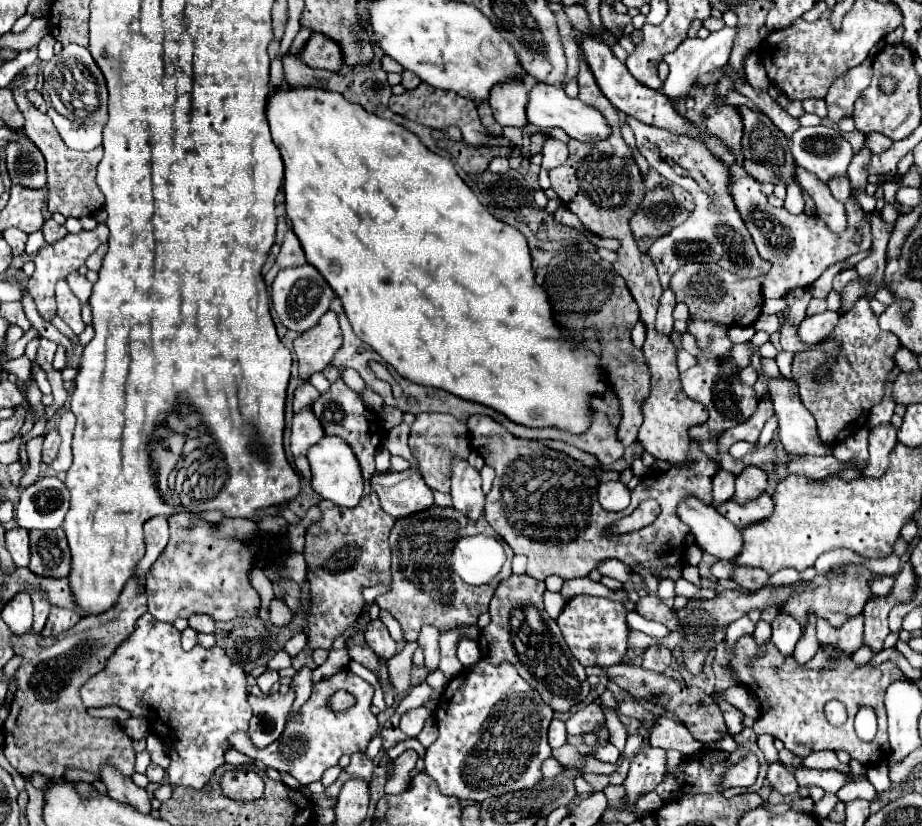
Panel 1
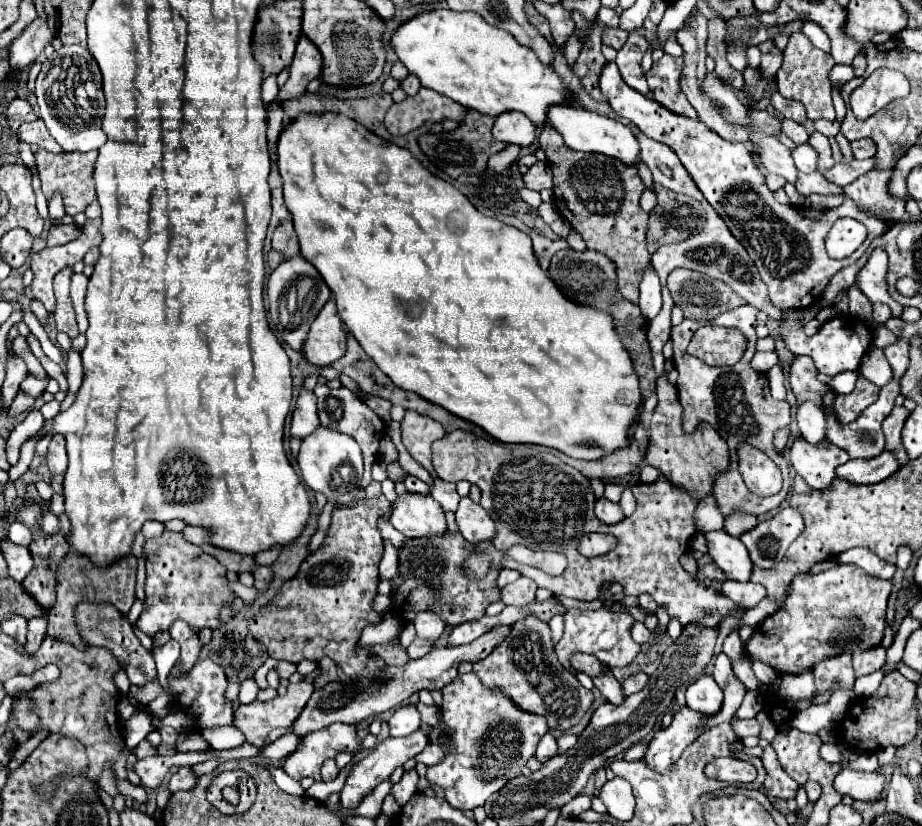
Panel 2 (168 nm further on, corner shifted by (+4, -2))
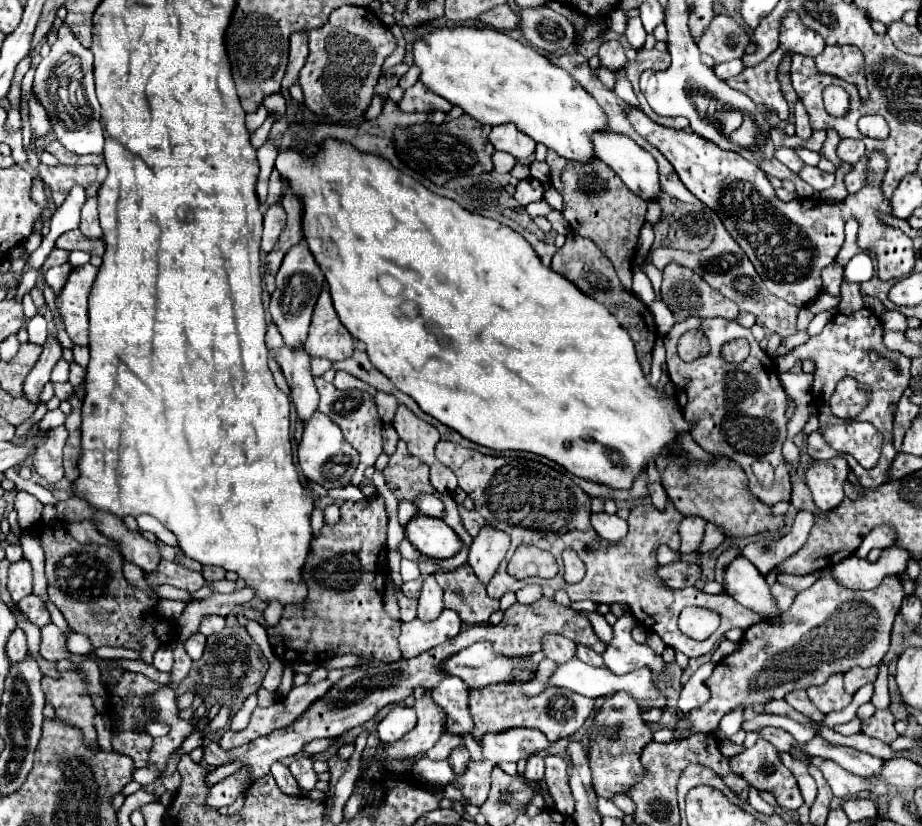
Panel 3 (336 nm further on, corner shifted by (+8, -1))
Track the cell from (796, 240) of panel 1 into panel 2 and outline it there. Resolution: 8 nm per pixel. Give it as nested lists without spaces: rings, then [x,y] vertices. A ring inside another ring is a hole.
[[[608,63],[604,67],[600,77],[600,89],[608,99],[610,107],[620,117],[634,123],[650,139],[668,145],[678,155],[692,181],[696,181],[700,193],[716,209],[716,213],[720,213],[732,235],[744,245],[744,249],[756,263],[760,277],[768,287],[772,303],[780,309],[806,309],[814,305],[828,281],[832,279],[832,275],[842,267],[852,265],[868,249],[872,237],[884,235],[892,227],[884,225],[880,217],[864,213],[848,197],[840,207],[828,211],[814,211],[808,207],[792,207],[778,203],[772,191],[766,187],[766,177],[754,161],[754,157],[750,155],[750,147],[746,143],[730,143],[714,131],[710,131],[704,123],[680,117],[664,109],[660,103],[636,93],[634,89],[624,85],[614,63]],[[840,217],[850,217],[864,223],[868,227],[868,237],[864,245],[860,245],[852,255],[844,259],[832,259],[826,253],[824,239],[832,229],[834,221]]]

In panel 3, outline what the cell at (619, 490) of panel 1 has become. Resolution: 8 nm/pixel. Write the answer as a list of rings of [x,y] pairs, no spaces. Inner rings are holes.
[[[608,512],[592,514],[592,526],[598,532],[598,536],[602,536],[610,542],[616,542],[616,540],[624,538],[626,532],[628,532],[626,520],[618,518],[616,514],[608,514]]]

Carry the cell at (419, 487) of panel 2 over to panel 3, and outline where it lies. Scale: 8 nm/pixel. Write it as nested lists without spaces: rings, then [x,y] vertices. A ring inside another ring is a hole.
[[[420,492],[414,500],[416,508],[420,510],[420,514],[426,514],[426,516],[434,516],[434,518],[442,518],[444,514],[444,506],[442,502],[434,496],[434,494],[426,494],[426,492]]]

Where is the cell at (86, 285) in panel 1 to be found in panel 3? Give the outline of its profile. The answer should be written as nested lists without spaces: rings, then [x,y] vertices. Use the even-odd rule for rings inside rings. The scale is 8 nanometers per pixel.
[[[84,264],[74,268],[66,286],[60,292],[60,310],[66,324],[66,332],[74,344],[88,344],[88,292],[94,284],[98,268]]]

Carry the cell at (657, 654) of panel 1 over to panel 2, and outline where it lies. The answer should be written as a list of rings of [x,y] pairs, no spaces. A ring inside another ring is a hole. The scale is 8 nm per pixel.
[[[638,673],[638,675],[634,675],[634,677],[628,677],[628,679],[622,683],[622,693],[624,693],[624,697],[642,691],[644,685],[646,685],[646,681],[648,681],[648,675],[646,675],[646,673]]]

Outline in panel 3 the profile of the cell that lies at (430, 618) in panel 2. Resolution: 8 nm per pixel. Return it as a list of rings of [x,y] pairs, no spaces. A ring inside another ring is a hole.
[[[432,576],[424,580],[418,600],[418,618],[422,622],[434,622],[436,616],[440,616],[440,612],[444,610],[442,594],[444,592],[440,592],[440,586],[436,584],[436,580],[432,580]]]

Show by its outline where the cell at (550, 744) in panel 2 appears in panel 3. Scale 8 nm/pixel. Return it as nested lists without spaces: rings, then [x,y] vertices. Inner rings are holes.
[[[536,752],[536,754],[532,754],[532,756],[528,758],[524,776],[526,776],[528,780],[542,780],[542,778],[544,778],[544,756],[542,756],[540,752]]]

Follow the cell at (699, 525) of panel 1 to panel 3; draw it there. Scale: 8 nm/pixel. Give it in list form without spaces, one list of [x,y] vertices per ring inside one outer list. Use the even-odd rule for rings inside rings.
[[[738,554],[724,570],[724,588],[742,606],[752,608],[764,616],[764,620],[780,622],[780,612],[770,596],[770,588],[760,572]]]

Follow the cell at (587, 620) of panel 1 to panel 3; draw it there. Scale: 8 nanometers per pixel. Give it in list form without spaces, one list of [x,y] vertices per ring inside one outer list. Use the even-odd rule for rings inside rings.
[[[630,614],[616,620],[614,638],[610,640],[610,644],[602,652],[606,666],[614,674],[628,674],[628,672],[642,668],[642,666],[648,666],[654,672],[662,672],[664,660],[660,656],[656,656],[646,644],[634,642],[634,638],[630,634],[634,626],[636,626],[636,620]]]

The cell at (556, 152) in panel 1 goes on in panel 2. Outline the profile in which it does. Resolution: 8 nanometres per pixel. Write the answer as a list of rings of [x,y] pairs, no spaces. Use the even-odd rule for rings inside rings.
[[[536,163],[528,169],[528,173],[522,177],[524,185],[532,191],[542,191],[542,189],[552,189],[552,171],[548,169],[546,163]]]

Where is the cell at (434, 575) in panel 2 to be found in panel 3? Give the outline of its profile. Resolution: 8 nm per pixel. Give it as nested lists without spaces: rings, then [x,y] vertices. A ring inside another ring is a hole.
[[[468,564],[454,570],[438,568],[434,578],[444,590],[444,606],[456,610],[464,624],[486,624],[488,616],[500,608],[500,602],[486,594],[486,586]]]

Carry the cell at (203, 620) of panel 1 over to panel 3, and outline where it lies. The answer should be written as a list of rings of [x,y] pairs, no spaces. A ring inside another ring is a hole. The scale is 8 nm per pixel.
[[[196,632],[196,636],[190,636],[188,644],[186,644],[186,652],[192,660],[198,660],[202,658],[202,652],[204,652],[204,644],[206,644],[206,636],[202,636],[200,632]]]

